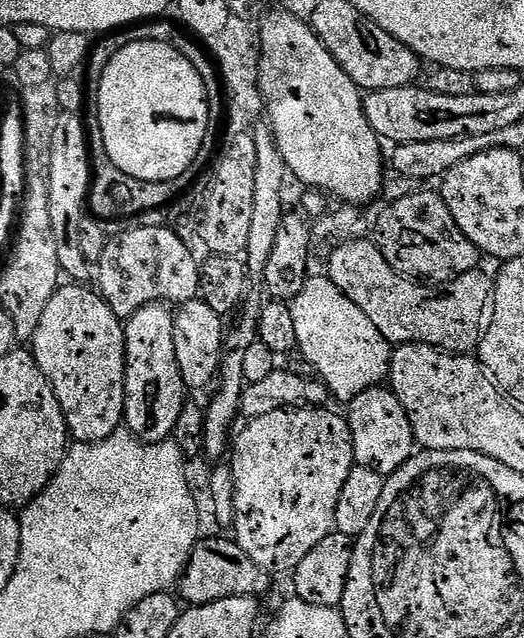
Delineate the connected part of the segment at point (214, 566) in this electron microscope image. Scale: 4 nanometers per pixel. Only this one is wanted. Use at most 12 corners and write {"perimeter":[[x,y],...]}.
{"perimeter":[[237,543],[196,545],[176,592],[190,606],[262,598],[271,573]]}

